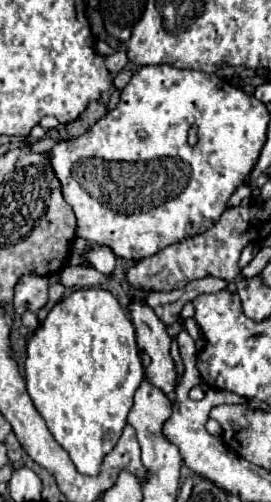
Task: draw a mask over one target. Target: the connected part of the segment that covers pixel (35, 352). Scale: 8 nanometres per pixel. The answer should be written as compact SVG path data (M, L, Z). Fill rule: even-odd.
M101 288L77 290L59 304L55 304L47 314L43 326L31 336L27 344L27 392L35 408L47 422L47 428L57 440L57 444L65 448L75 468L85 476L97 476L103 464L103 456L115 448L127 424L127 414L131 410L135 390L139 388L143 378L145 370L137 352L135 328L121 310L115 296Z

